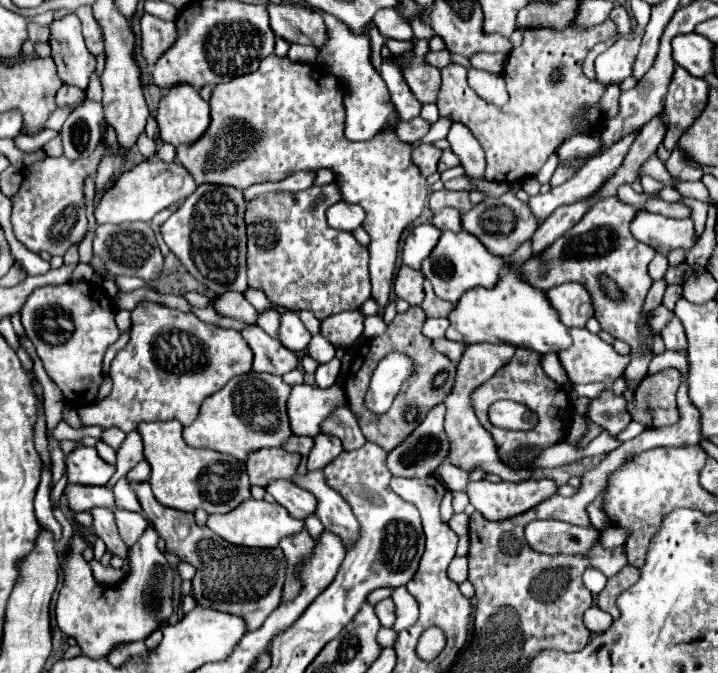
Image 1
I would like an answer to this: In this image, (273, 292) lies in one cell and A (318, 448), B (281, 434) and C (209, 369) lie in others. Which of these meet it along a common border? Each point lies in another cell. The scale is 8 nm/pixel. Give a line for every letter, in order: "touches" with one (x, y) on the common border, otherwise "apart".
A: apart
B: apart
C: apart

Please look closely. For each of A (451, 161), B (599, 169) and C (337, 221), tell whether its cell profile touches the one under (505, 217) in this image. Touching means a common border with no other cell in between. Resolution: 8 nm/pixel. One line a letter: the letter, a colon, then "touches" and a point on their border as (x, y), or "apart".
A: apart
B: touches (534, 212)
C: apart

